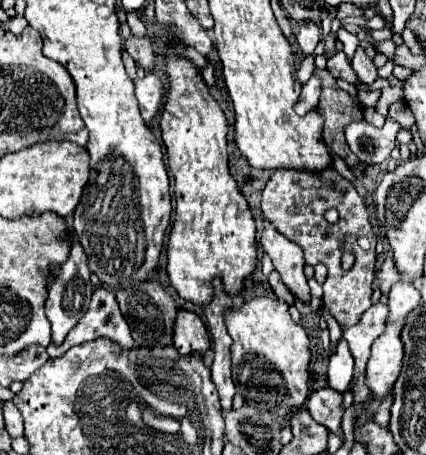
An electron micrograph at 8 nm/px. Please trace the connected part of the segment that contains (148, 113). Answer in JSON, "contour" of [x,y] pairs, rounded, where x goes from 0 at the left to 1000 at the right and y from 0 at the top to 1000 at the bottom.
{"contour":[[[347,158],[333,176],[329,171],[315,176],[315,202],[319,202],[329,251],[333,251],[338,268],[352,268],[362,259],[362,251],[380,237],[390,193],[380,189],[371,167]]]}

